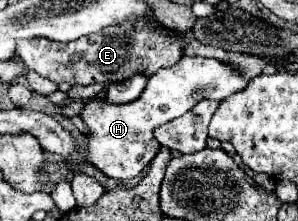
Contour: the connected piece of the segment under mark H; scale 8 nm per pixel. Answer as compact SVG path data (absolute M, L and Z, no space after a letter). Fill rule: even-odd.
M182 55L182 59L168 67L158 69L152 77L148 77L144 93L124 105L112 105L102 99L92 99L80 111L80 119L86 123L86 161L98 167L104 175L116 181L128 181L140 175L150 161L160 151L158 141L154 139L154 129L182 117L188 113L198 101L224 101L232 93L238 93L248 85L248 79L234 69L232 65L210 59L210 57L196 57L196 55Z

